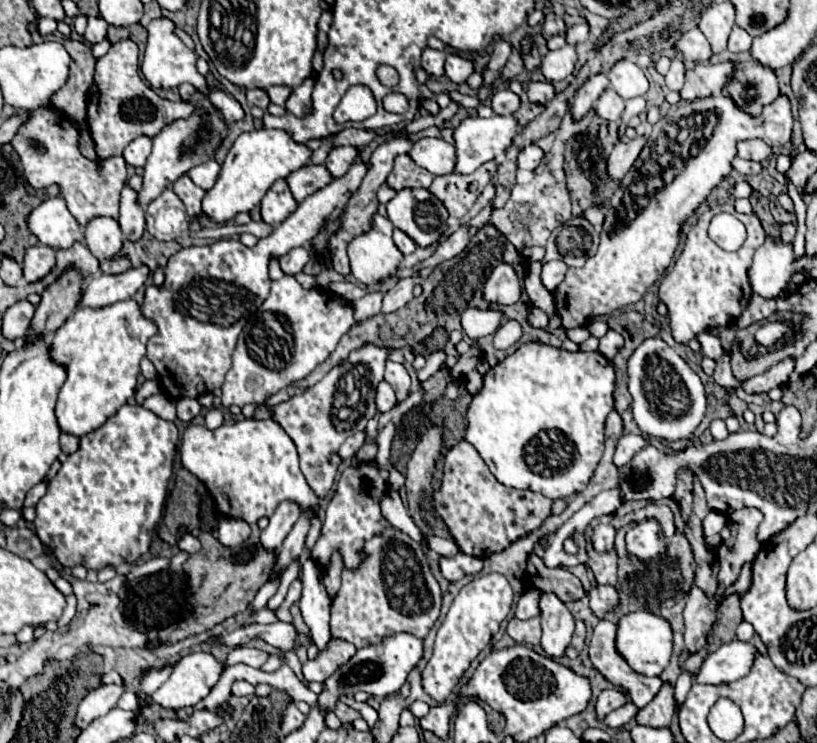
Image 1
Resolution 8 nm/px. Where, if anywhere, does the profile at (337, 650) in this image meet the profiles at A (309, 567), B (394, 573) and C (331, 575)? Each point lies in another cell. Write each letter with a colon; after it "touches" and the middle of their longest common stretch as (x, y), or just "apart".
A: touches (327, 646)
B: touches (346, 641)
C: apart

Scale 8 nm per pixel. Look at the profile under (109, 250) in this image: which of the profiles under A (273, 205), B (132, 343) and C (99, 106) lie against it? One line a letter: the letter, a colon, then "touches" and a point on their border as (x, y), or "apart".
A: apart
B: apart
C: apart

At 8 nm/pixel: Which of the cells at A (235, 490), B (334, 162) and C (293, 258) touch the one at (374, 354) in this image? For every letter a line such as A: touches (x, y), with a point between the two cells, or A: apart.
A: touches (298, 458)
B: apart
C: apart

